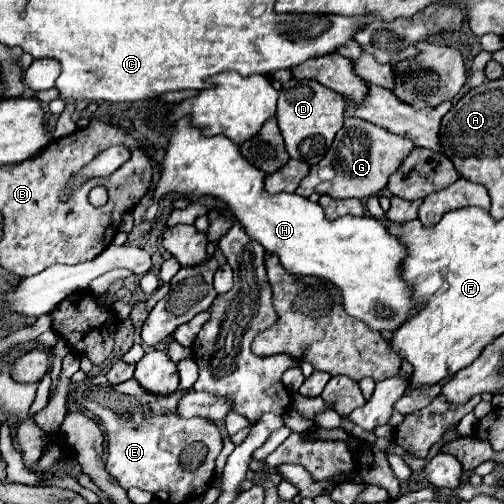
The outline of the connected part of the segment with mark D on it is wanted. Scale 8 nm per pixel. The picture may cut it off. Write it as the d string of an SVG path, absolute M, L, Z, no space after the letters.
M290 80L282 86L278 98L278 126L282 130L290 158L304 160L310 166L316 166L326 150L330 148L336 132L344 122L346 100L342 94L318 84L316 80Z

